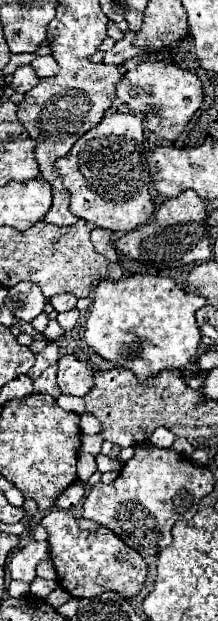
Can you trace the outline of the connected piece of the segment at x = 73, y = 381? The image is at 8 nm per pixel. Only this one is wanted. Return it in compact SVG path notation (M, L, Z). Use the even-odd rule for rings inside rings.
M74 354L60 356L58 362L58 386L62 394L70 396L86 396L94 388L96 370L86 362L78 360Z

